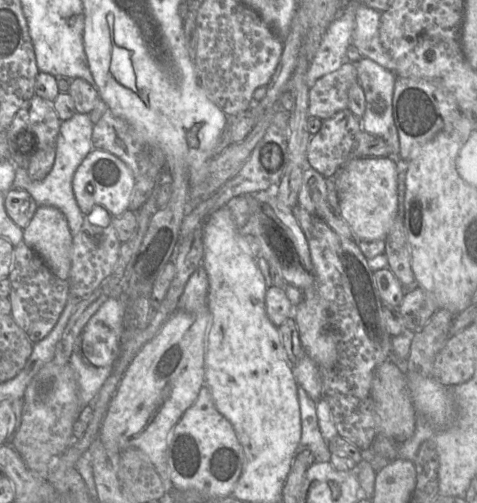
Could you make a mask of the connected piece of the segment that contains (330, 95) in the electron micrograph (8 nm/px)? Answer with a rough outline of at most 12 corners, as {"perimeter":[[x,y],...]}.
{"perimeter":[[353,62],[309,88],[309,118],[324,120],[348,109],[358,81]]}

